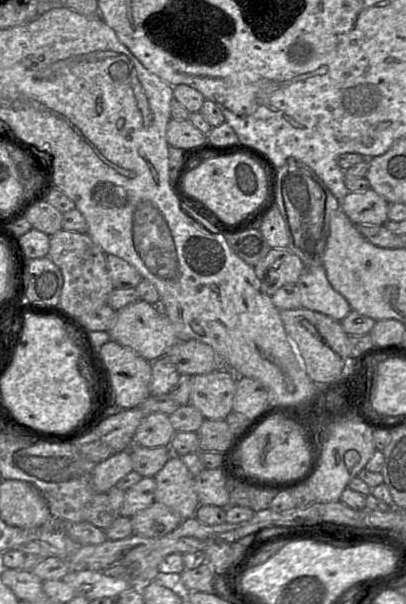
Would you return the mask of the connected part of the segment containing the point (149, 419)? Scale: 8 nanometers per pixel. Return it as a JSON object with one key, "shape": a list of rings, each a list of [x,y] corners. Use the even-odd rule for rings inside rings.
{"shape":[[[162,412],[148,414],[134,434],[134,445],[148,448],[170,446],[176,430],[169,415]]]}

